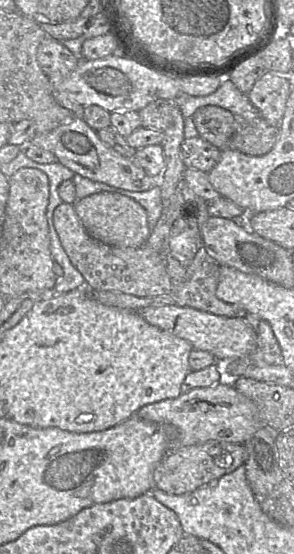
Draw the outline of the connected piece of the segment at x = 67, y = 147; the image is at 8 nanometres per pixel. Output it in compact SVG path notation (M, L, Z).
M74 116L69 122L50 132L36 134L30 144L53 153L56 162L75 174L95 182L135 192L150 190L157 184L157 179L149 176L133 158L125 157L106 145L99 138L97 131L92 129L82 117Z

